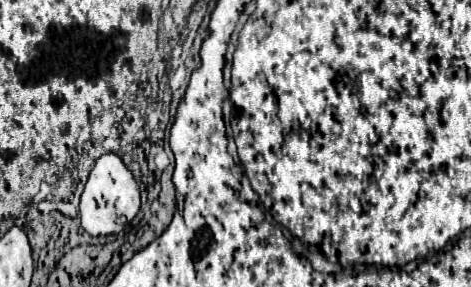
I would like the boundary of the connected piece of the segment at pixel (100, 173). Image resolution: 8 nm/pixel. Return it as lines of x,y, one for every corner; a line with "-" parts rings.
107,152
103,154
85,184
81,204
79,204
79,214
81,214
81,226
91,234
91,236
107,236
107,234
117,234
121,232
139,212
139,186
125,166
123,158
119,154

